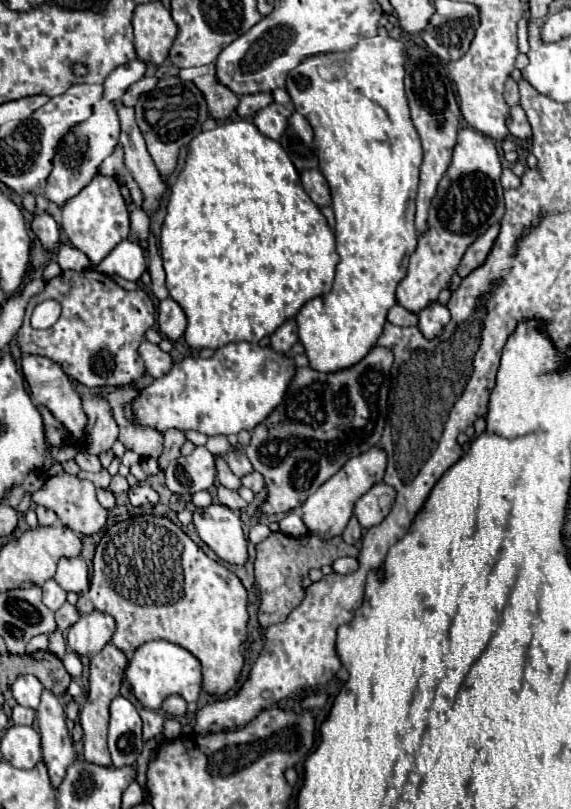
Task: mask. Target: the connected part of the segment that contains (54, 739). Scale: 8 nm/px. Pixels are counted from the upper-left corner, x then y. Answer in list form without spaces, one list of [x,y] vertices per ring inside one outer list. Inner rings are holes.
[[[46,690],[42,692],[42,704],[36,714],[38,730],[42,736],[44,764],[48,766],[52,788],[58,790],[58,786],[66,778],[66,770],[74,764],[76,756],[70,732],[66,728],[66,714],[58,698]]]

